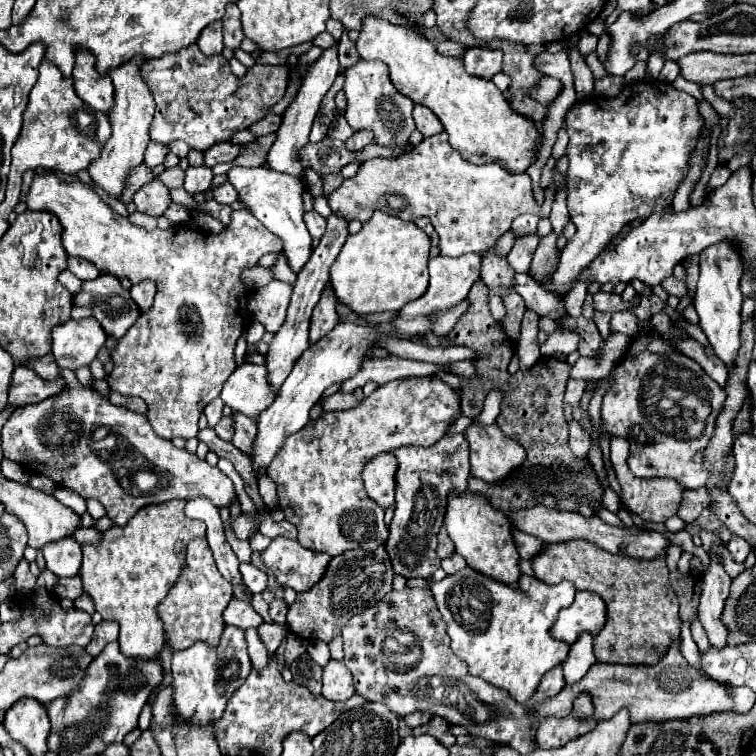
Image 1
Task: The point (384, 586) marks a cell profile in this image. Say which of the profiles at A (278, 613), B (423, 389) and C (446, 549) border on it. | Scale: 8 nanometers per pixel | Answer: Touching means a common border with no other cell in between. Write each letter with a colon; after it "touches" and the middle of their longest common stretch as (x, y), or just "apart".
A: touches (285, 616)
B: touches (360, 548)
C: apart

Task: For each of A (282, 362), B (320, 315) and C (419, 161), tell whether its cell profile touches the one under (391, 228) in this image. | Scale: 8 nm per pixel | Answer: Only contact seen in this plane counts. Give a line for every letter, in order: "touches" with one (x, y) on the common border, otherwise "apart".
A: touches (336, 257)
B: touches (334, 292)
C: touches (389, 214)

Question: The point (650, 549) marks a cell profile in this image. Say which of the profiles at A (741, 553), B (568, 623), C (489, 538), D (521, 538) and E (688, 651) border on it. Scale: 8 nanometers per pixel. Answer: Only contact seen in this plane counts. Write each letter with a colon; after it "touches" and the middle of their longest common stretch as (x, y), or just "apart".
A: apart
B: apart
C: touches (509, 520)
D: touches (529, 533)
E: apart

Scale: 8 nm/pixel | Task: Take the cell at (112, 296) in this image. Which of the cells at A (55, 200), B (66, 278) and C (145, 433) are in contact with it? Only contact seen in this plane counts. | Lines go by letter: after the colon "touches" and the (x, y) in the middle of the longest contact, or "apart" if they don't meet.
A: touches (129, 327)
B: touches (79, 289)
C: apart

